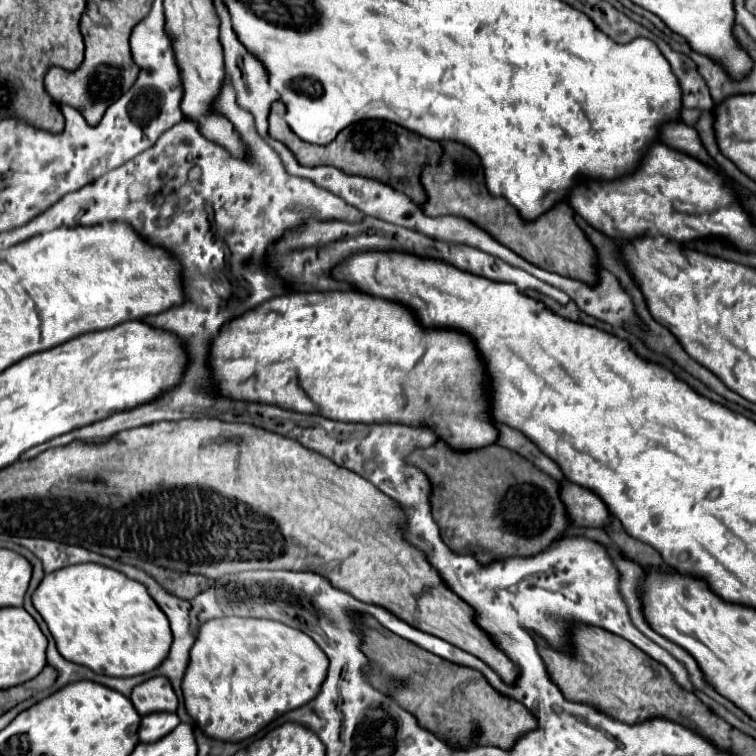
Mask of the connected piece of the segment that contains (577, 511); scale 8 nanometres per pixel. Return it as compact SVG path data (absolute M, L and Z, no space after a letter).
M562 481L564 485L564 503L568 505L568 513L572 513L572 523L576 527L602 527L608 521L608 507L600 497L576 483Z

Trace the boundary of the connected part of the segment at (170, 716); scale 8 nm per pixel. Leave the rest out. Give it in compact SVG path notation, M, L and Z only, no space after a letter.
M152 713L148 717L142 717L138 737L142 743L154 743L166 737L178 725L180 725L180 719L176 713Z

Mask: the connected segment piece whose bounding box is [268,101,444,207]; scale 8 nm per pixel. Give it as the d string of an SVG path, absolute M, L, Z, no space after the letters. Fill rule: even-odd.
M282 101L274 103L270 109L270 137L282 141L284 145L288 145L296 159L306 165L306 167L316 167L316 165L332 165L348 175L362 175L362 177L372 177L378 179L386 185L392 185L394 189L398 189L400 193L408 195L416 205L424 205L426 203L426 191L420 183L420 173L422 167L426 163L430 165L438 165L442 159L442 147L440 143L434 143L426 137L420 137L396 123L390 121L360 121L350 125L348 129L340 131L338 137L328 143L328 145L312 145L302 141L300 137L296 137L290 129L290 125L284 121L284 113L286 107L282 105Z

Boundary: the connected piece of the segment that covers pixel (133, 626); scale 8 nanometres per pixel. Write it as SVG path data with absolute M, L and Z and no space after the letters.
M80 563L46 575L34 591L32 603L44 617L60 655L64 655L72 663L90 667L94 673L110 677L134 677L148 673L164 661L172 645L170 621L166 613L158 609L158 603L150 597L148 587L126 577L120 571L98 563Z

